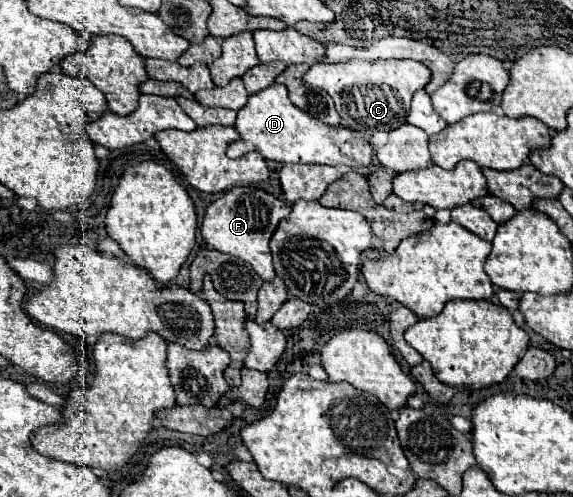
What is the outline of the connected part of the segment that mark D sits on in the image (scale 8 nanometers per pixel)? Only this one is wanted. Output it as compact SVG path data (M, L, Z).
M273 83L273 85L265 87L263 91L249 95L245 107L237 111L235 129L239 133L239 139L229 143L229 147L227 147L227 157L231 157L231 159L237 159L249 151L257 151L265 159L279 161L279 163L321 163L321 165L345 165L345 167L359 169L359 167L369 167L373 161L373 149L367 139L355 139L353 133L349 129L345 129L343 125L331 129L329 125L323 125L321 121L311 119L305 111L297 109L289 101L287 89L281 83Z

